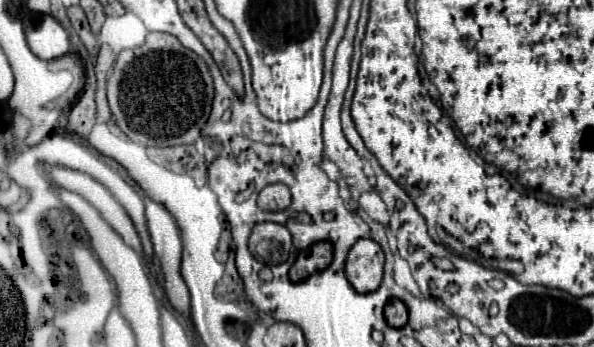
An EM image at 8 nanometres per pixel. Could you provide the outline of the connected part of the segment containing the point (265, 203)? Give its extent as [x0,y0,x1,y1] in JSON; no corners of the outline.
[258,184,290,210]

